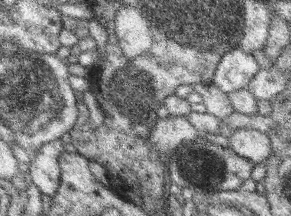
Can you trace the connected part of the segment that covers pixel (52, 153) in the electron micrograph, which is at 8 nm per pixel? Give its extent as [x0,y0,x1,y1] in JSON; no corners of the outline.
[26,138,66,196]

